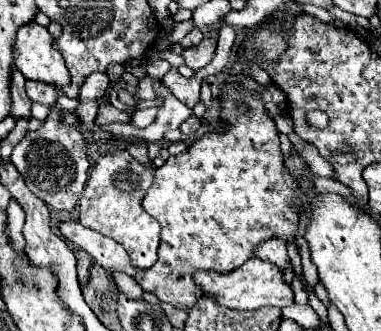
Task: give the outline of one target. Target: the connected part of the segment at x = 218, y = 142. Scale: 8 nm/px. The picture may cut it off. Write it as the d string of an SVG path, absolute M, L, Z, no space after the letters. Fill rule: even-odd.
M239 54L231 76L227 78L221 100L223 118L229 118L229 132L211 134L197 140L179 156L169 156L165 166L155 168L155 180L141 202L143 208L161 226L157 262L149 270L137 270L127 264L127 252L115 240L81 226L79 220L59 224L59 232L75 246L83 248L107 270L125 270L141 284L143 290L153 292L161 302L169 302L181 310L189 310L203 290L193 282L197 270L215 270L219 274L233 272L243 262L253 258L259 242L279 236L295 244L295 230L299 222L297 210L289 210L289 194L293 194L293 178L285 174L283 154L273 118L265 112L259 92L247 92L237 80L237 74L247 74L251 60ZM241 100L251 106L249 116L239 116L235 102Z

